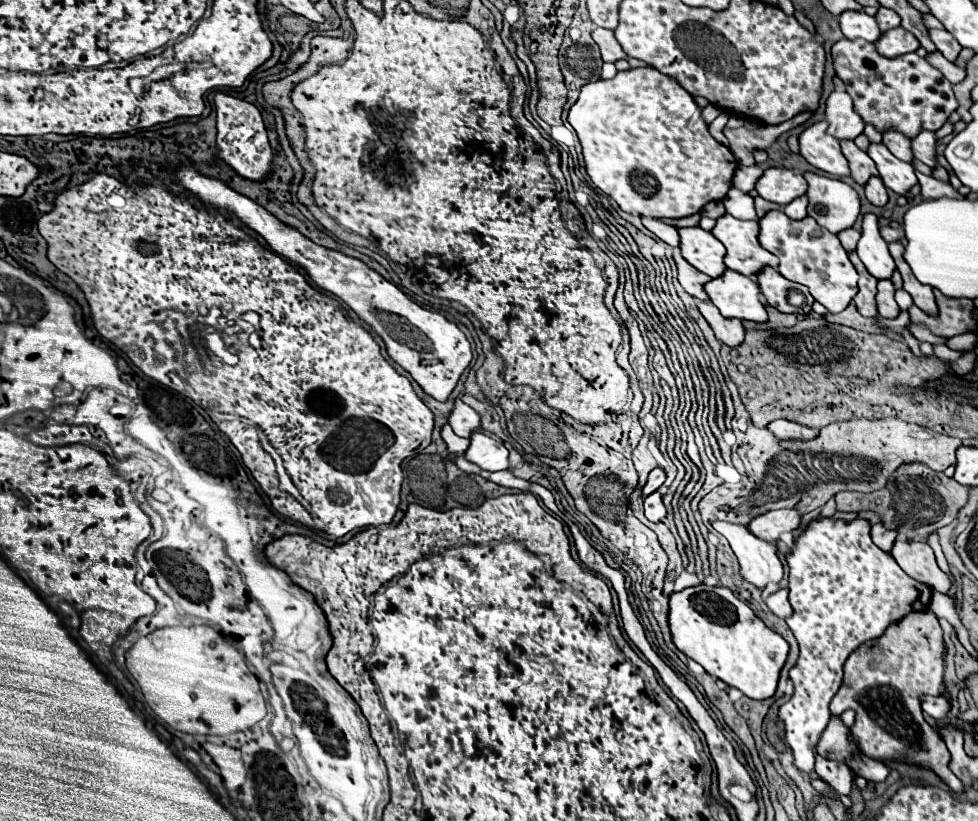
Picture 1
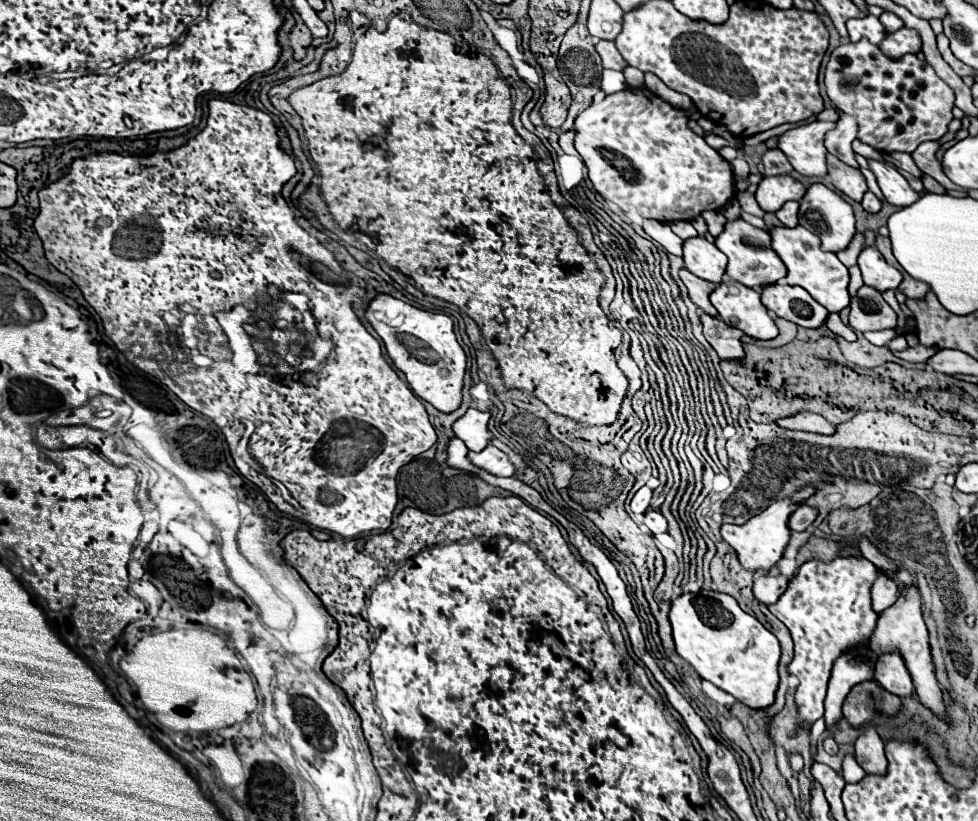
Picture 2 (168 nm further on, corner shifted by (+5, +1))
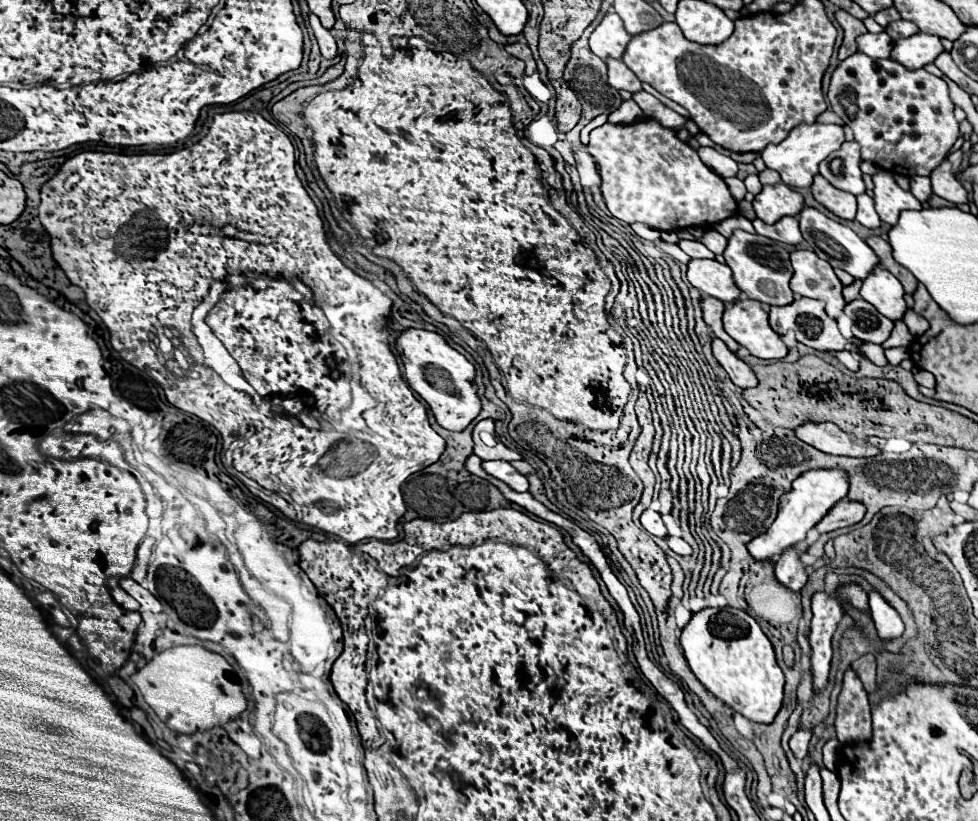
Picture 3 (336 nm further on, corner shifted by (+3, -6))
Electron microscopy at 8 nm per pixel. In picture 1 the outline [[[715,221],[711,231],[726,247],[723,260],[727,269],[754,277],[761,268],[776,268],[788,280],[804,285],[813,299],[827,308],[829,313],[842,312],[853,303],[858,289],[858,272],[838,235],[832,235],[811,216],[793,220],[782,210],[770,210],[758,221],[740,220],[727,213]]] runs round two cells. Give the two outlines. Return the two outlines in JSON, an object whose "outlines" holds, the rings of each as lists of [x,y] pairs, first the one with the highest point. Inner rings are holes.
{"outlines":[[[[770,210],[759,217],[758,241],[779,259],[778,272],[792,282],[804,285],[813,299],[827,308],[829,313],[839,313],[853,303],[857,294],[859,275],[850,262],[847,250],[838,235],[816,223],[811,216],[803,220],[789,219],[782,210]]],[[[727,213],[715,221],[711,231],[726,247],[723,260],[727,269],[747,277],[754,277],[761,268],[778,269],[779,259],[758,241],[757,221],[740,220]]]]}

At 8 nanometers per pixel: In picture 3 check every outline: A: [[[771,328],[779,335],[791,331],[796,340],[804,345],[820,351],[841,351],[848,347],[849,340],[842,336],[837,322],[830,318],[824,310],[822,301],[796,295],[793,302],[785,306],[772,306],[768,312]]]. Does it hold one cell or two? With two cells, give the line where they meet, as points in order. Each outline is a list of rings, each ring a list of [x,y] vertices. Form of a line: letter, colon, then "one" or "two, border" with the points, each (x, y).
A: one

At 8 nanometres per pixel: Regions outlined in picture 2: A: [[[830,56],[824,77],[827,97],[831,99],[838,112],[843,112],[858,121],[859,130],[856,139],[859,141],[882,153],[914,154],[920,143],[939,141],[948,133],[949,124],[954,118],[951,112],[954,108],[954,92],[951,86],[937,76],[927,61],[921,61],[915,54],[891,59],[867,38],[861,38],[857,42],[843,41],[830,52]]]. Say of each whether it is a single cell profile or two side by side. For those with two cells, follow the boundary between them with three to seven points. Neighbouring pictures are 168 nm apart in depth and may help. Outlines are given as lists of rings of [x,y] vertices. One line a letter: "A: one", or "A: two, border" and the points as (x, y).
A: one

